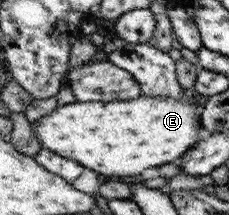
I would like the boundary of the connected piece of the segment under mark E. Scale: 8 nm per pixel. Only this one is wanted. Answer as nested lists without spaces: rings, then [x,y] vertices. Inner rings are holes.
[[[142,95],[136,99],[127,100],[127,102],[74,101],[69,105],[57,105],[51,113],[37,119],[33,123],[32,129],[41,148],[114,179],[139,175],[144,169],[157,168],[164,164],[176,162],[183,157],[195,145],[196,136],[203,129],[199,115],[196,115],[197,105],[195,99],[161,99]]]

